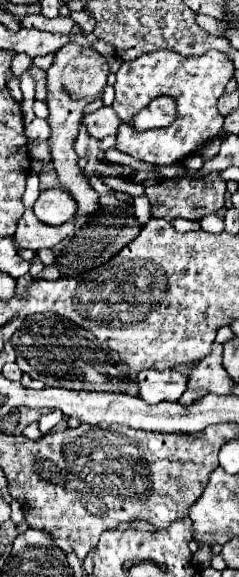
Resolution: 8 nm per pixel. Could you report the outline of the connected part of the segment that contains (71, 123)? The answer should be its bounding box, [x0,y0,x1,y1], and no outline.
[45,43,109,217]

